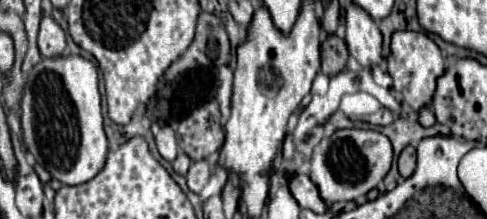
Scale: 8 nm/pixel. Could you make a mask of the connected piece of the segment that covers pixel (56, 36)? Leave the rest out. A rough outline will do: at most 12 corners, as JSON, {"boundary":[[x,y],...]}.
{"boundary":[[51,16],[41,20],[39,52],[57,58],[65,34]]}

